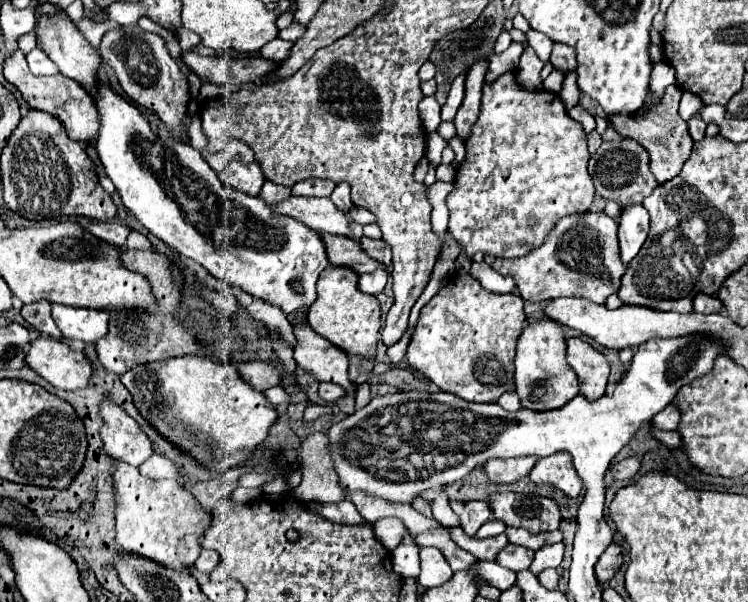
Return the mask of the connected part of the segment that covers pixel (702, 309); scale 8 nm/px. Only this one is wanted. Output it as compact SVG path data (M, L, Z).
M698 293L694 297L694 311L698 313L716 313L720 309L722 301L718 297L710 297L706 293Z

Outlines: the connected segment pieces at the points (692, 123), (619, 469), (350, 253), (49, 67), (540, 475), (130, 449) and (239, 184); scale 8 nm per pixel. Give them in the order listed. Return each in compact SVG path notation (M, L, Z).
M694 115L692 119L688 119L688 127L690 127L690 135L692 135L694 143L698 143L698 141L704 139L704 135L706 135L706 123L704 123L704 119L700 115Z
M628 457L620 463L614 463L610 473L614 475L614 479L630 479L636 475L636 471L640 469L640 459L638 457Z
M320 233L326 243L326 253L332 265L346 265L356 273L372 273L376 269L386 269L380 261L372 261L368 253L360 249L360 243L352 237L336 237L330 233Z
M40 47L32 49L32 51L26 55L26 61L28 61L28 65L30 65L30 71L36 73L36 75L58 75L58 73L60 73L60 71L56 69L56 63L50 61L48 55L46 55Z
M554 453L538 459L528 477L536 485L552 485L562 489L568 497L578 497L582 491L582 481L574 471L572 455L568 453Z
M104 397L100 417L104 419L100 439L108 455L140 467L154 453L152 441L148 441L148 435L140 429L138 421L134 421L110 397Z
M238 155L230 159L224 173L220 173L220 179L228 187L232 187L236 191L242 191L246 195L258 195L260 187L264 183L264 175L262 175L260 165L256 165L254 161L244 163Z

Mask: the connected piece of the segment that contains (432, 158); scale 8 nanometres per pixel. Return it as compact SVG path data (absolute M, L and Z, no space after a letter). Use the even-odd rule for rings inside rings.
M437 132L427 134L425 155L435 168L441 164L442 151L447 144L447 141L445 141Z

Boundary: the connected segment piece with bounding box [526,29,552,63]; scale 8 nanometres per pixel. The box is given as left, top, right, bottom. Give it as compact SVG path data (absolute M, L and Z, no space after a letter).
M530 29L526 33L526 37L528 37L528 45L532 45L532 49L538 53L538 57L546 63L550 57L550 51L552 51L552 41L548 41L548 37L544 37L540 31L534 31L534 29Z

